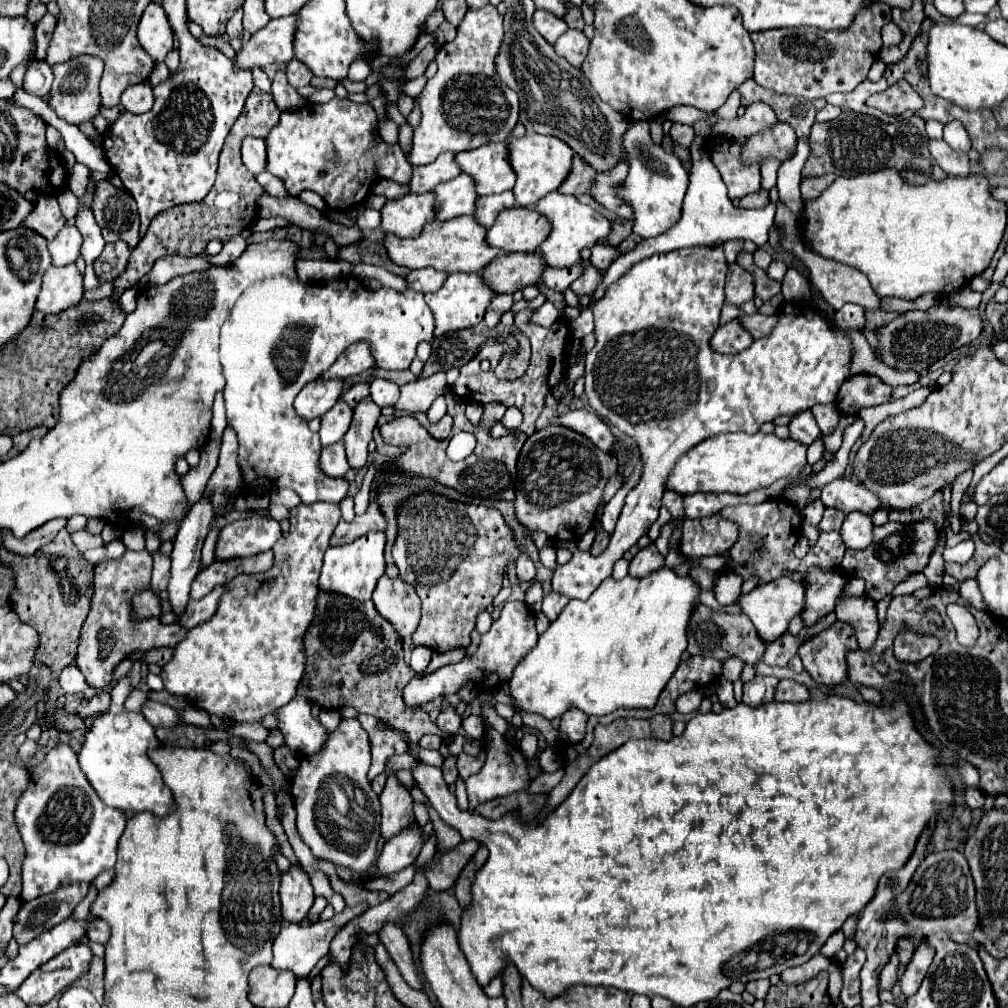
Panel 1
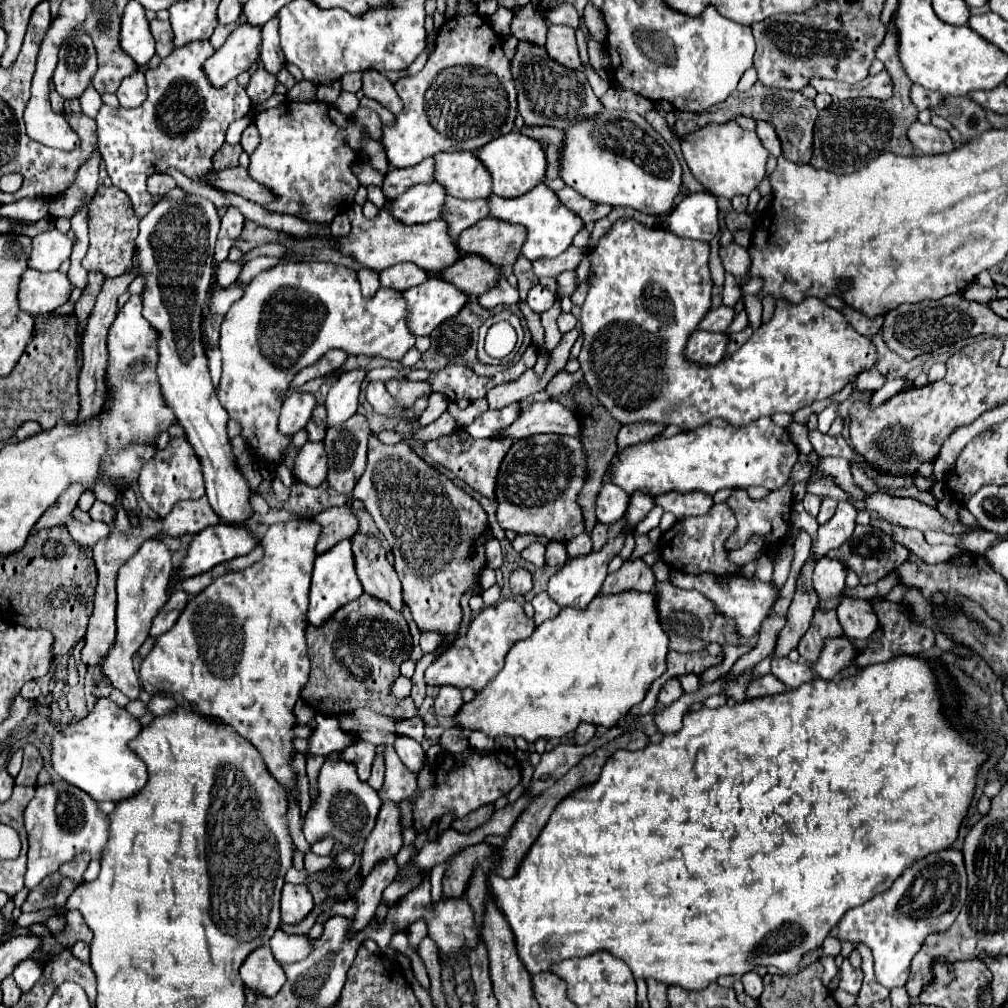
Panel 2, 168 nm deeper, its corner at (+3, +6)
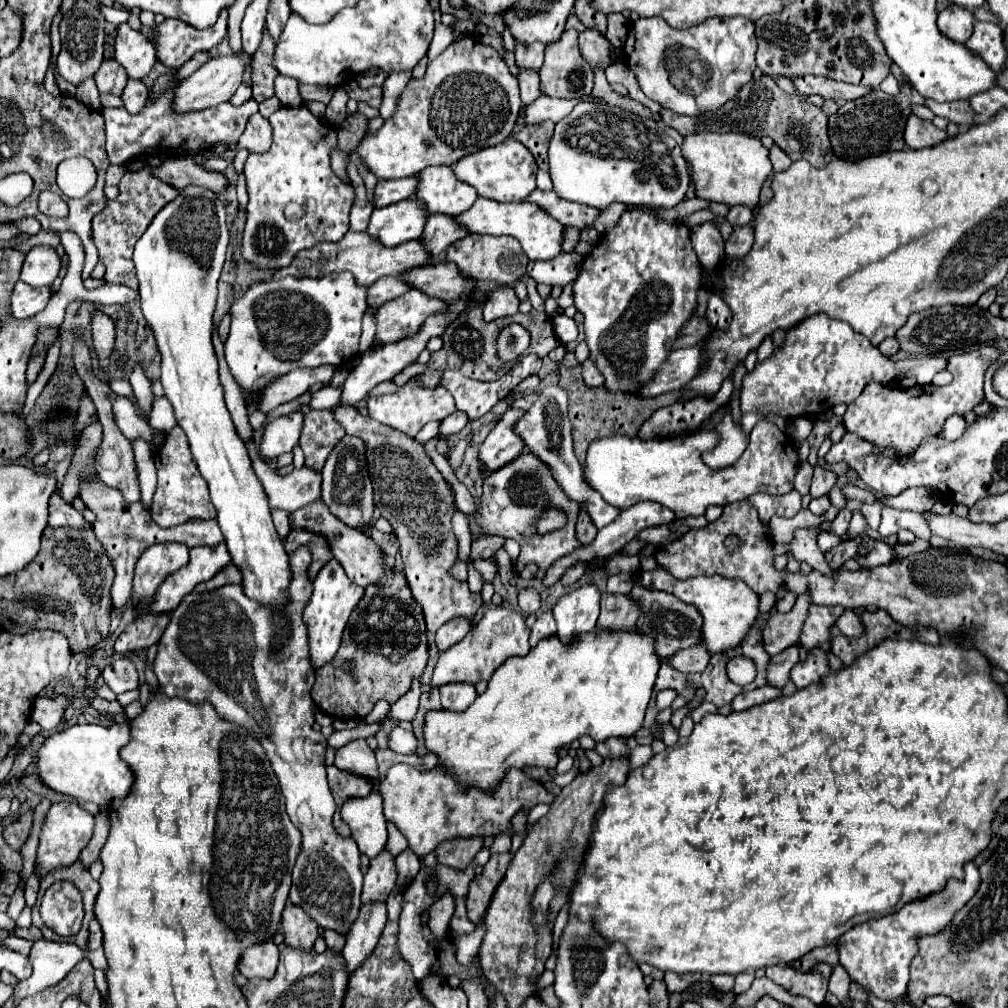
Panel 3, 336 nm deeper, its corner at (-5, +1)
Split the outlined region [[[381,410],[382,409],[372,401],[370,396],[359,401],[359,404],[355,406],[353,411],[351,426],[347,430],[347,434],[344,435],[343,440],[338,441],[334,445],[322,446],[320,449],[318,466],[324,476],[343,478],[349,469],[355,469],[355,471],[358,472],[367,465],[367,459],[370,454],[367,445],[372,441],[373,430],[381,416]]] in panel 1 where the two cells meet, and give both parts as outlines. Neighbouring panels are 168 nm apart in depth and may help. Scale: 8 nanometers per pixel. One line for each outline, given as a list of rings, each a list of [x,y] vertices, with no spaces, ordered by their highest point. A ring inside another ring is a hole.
[[[370,396],[355,406],[351,426],[342,440],[350,469],[358,472],[367,465],[370,454],[367,445],[372,441],[373,430],[381,416],[381,410]]]
[[[342,440],[334,445],[322,446],[318,466],[324,476],[343,478],[350,468]]]

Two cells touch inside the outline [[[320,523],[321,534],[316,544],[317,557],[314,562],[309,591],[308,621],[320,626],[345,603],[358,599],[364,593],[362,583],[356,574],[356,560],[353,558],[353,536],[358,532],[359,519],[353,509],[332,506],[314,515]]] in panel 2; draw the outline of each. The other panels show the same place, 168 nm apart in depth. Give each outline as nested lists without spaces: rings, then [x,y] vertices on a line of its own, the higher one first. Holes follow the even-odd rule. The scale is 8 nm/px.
[[[346,504],[328,507],[315,514],[314,518],[321,526],[316,544],[317,554],[325,553],[340,541],[353,537],[359,529],[358,516]]]
[[[353,537],[346,538],[325,553],[317,554],[314,562],[309,591],[308,621],[320,626],[345,603],[358,599],[364,593],[362,583],[356,574],[356,560],[353,558]]]

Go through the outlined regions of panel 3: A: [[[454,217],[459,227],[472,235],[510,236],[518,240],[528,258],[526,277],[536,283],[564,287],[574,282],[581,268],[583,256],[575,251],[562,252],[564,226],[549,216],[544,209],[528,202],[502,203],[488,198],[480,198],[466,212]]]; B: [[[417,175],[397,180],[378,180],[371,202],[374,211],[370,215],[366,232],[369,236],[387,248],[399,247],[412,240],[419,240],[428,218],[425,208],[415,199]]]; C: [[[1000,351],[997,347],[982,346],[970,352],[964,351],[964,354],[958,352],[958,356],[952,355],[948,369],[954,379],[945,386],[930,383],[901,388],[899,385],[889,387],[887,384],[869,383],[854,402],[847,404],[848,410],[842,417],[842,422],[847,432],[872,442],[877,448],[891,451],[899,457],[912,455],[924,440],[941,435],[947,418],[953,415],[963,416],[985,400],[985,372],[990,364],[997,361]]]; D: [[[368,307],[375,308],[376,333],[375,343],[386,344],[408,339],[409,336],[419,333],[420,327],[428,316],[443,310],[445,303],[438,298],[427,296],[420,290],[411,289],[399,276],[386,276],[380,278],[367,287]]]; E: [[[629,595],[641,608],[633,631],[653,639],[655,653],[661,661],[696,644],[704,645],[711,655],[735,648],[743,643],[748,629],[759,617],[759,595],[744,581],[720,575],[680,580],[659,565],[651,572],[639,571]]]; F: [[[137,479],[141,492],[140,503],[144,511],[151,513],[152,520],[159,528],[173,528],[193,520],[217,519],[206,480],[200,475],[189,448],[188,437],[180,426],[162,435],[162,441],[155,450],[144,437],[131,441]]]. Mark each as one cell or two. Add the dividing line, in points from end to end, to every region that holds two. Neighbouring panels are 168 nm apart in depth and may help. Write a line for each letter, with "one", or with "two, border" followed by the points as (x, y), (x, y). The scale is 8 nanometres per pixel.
A: two, border (562, 252), (547, 260), (536, 259), (529, 261)
B: two, border (412, 197), (410, 196), (375, 209)
C: one
D: two, border (410, 289), (378, 305), (375, 309)
E: two, border (634, 580), (646, 588), (671, 593), (692, 605), (701, 616), (702, 643)
F: two, border (154, 450), (152, 456), (156, 471), (156, 487), (150, 504), (151, 512)

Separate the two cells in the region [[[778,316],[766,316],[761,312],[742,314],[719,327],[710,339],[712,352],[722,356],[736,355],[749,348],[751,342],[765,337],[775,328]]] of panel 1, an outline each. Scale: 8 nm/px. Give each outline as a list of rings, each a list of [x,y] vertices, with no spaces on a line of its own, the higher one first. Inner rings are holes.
[[[761,312],[755,314],[742,314],[738,317],[740,328],[743,328],[744,332],[751,334],[752,339],[760,339],[765,337],[771,330],[775,328],[775,324],[778,320],[778,316],[766,316]]]
[[[738,318],[733,319],[719,327],[710,339],[712,352],[720,353],[722,356],[736,355],[749,348],[754,339],[751,334],[744,332],[737,324]]]

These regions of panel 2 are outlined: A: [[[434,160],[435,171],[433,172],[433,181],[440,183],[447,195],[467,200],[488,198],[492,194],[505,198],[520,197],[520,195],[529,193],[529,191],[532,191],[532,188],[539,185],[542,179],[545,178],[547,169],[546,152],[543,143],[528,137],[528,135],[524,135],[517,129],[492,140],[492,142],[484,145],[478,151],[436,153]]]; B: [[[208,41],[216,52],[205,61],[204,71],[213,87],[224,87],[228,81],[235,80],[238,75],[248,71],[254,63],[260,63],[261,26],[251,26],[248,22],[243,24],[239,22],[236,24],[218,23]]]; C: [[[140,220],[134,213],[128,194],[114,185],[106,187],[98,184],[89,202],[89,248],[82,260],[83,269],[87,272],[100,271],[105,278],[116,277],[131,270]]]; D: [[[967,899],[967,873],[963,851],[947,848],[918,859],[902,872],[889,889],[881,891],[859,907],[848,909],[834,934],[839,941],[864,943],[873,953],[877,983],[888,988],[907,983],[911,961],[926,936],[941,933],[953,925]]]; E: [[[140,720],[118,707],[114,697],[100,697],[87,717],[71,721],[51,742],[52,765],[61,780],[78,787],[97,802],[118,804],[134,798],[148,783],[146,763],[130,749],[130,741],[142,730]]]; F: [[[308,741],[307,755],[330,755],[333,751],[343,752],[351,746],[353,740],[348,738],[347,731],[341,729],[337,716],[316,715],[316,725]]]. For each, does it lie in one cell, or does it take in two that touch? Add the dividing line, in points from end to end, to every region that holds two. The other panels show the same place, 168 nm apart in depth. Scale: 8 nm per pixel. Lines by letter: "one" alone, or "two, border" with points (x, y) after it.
A: two, border (475, 151), (476, 157), (485, 166), (491, 177), (491, 190), (493, 193)
B: two, border (239, 23), (227, 35), (217, 50)
C: one
D: one
E: one
F: one

